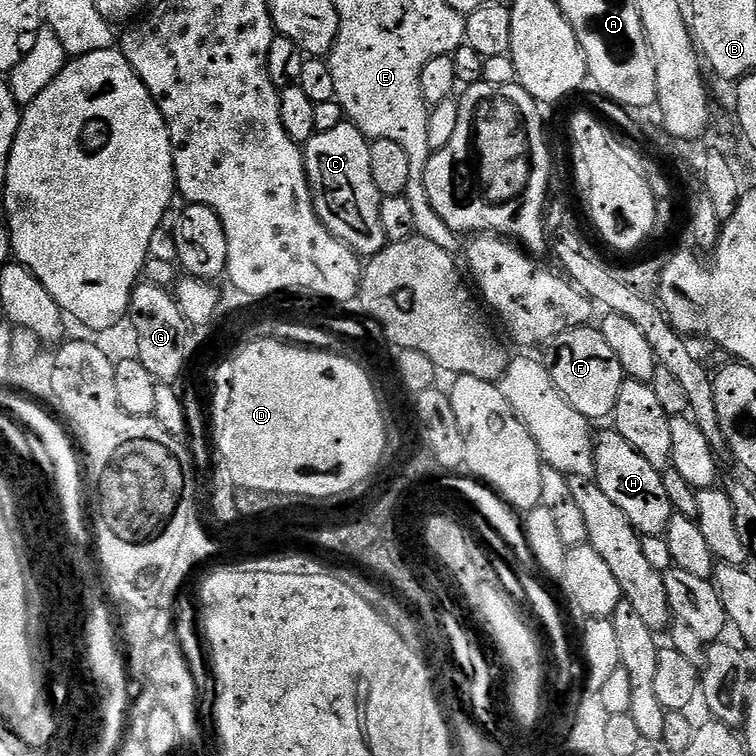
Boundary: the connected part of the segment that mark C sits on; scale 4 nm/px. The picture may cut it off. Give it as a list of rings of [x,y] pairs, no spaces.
[[[351,122],[334,126],[334,130],[317,132],[302,148],[318,218],[361,258],[376,256],[389,243],[378,214],[382,197],[378,186],[374,186],[374,174],[370,174],[371,149],[369,137]]]

